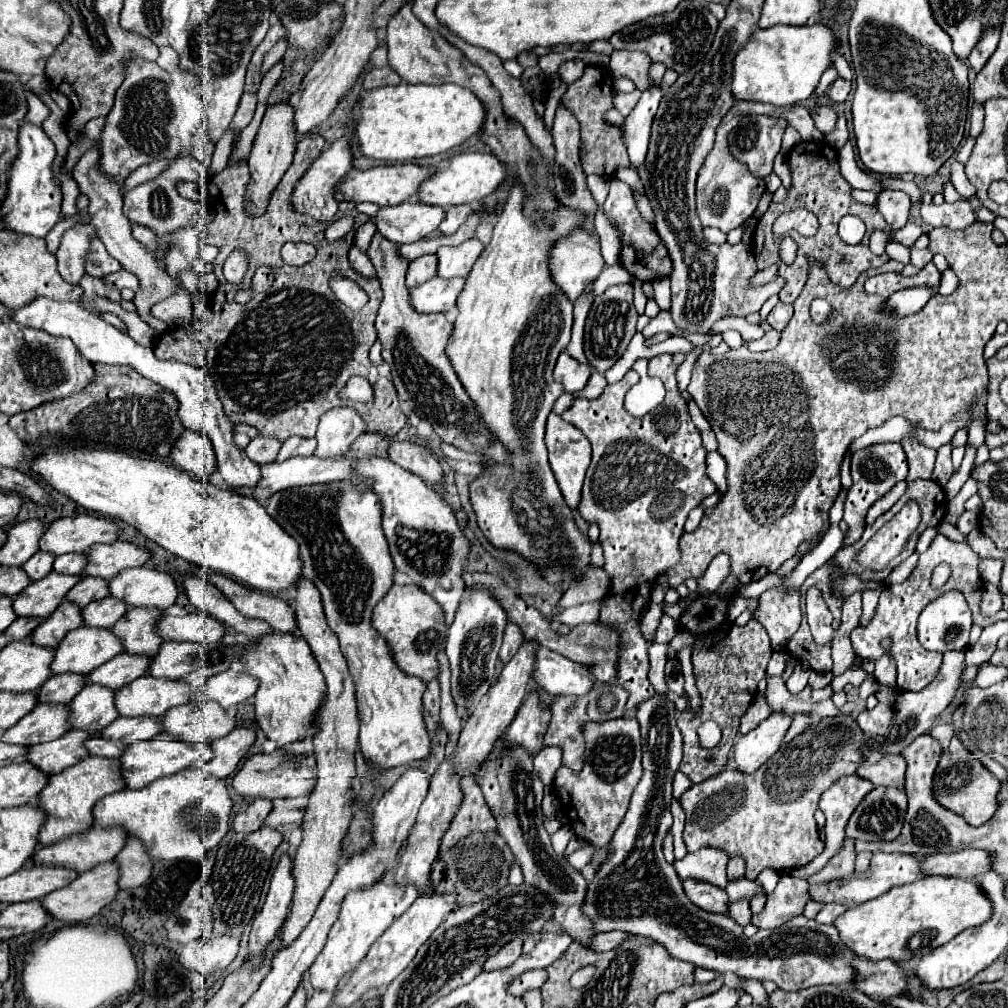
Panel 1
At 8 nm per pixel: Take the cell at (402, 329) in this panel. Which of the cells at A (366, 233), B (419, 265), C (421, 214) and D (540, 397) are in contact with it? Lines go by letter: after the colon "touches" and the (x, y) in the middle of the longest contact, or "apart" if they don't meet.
A: touches (370, 242)
B: touches (405, 275)
C: touches (387, 238)
D: touches (475, 405)

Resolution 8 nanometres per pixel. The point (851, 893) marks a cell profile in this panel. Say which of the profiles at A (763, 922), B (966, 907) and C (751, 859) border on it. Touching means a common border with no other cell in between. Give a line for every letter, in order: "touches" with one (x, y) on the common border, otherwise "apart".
A: touches (807, 892)
B: touches (885, 892)
C: apart

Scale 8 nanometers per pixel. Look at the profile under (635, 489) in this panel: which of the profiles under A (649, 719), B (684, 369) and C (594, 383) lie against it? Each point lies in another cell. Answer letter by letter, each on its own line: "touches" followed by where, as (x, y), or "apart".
A: touches (644, 701)
B: touches (677, 380)
C: touches (592, 398)

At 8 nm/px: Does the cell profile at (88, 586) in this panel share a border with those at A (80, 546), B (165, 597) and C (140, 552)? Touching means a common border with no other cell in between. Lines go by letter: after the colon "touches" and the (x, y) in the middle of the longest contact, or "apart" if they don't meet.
A: apart
B: touches (109, 588)
C: touches (96, 576)

